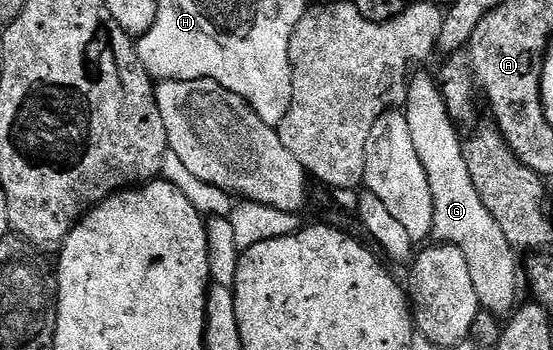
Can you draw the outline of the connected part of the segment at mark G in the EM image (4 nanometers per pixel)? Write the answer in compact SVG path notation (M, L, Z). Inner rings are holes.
M412 74L411 82L407 85L405 114L409 121L409 133L413 133L413 146L417 148L417 157L421 157L421 165L425 165L425 177L429 177L429 189L433 193L432 236L440 244L456 247L465 253L465 262L473 277L473 289L477 289L480 308L500 317L510 316L517 307L515 294L519 291L519 283L521 287L521 267L515 264L517 252L509 245L509 241L505 241L505 233L501 233L501 225L493 221L493 213L485 209L485 201L477 197L477 185L473 185L473 177L469 177L464 140L459 140L455 132L457 124L447 111L447 102L443 99L443 92L434 74Z

